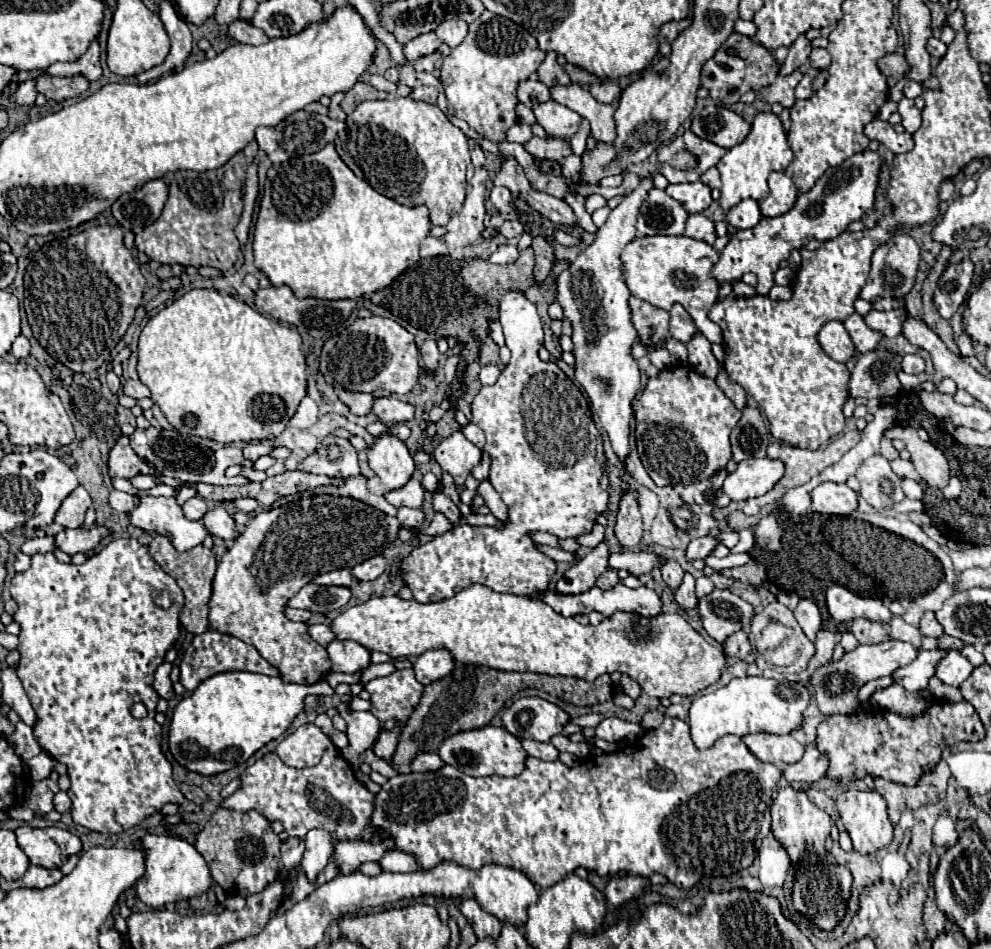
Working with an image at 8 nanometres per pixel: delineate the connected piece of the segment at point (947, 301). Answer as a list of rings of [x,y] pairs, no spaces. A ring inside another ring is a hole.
[[[963,258],[957,264],[947,264],[945,272],[939,278],[933,298],[941,318],[949,320],[959,310],[971,284],[973,284],[973,262],[969,258]]]

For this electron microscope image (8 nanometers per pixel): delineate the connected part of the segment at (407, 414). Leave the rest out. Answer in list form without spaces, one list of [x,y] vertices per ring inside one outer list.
[[[397,396],[375,398],[373,414],[377,414],[377,418],[383,420],[385,424],[397,424],[397,422],[413,420],[415,418],[415,406],[409,402],[401,402]]]

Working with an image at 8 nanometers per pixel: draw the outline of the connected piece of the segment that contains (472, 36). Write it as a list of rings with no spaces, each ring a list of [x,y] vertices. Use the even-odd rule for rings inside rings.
[[[485,10],[477,20],[469,24],[469,32],[465,40],[451,50],[451,54],[443,60],[441,66],[441,84],[447,96],[447,102],[457,118],[463,118],[479,136],[491,140],[491,142],[503,142],[507,130],[517,124],[517,84],[527,80],[543,62],[545,52],[539,50],[537,40],[519,24],[515,24],[509,18],[503,18],[499,14],[493,14]]]

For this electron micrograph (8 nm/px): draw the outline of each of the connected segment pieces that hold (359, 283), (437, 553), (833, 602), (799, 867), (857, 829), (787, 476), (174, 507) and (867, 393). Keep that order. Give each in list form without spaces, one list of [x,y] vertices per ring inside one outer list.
[[[333,144],[307,156],[297,156],[283,164],[273,164],[263,186],[261,210],[255,222],[253,256],[255,266],[277,286],[289,286],[297,298],[361,298],[389,286],[401,272],[419,260],[419,244],[429,236],[429,212],[423,206],[407,208],[375,192],[357,178],[339,158]]]
[[[507,292],[499,304],[499,321],[511,357],[497,382],[493,386],[481,386],[473,398],[471,422],[477,424],[487,436],[483,450],[491,458],[489,482],[507,504],[509,522],[505,522],[503,528],[469,524],[455,526],[445,534],[413,548],[413,552],[403,560],[403,578],[413,592],[413,598],[421,604],[453,598],[457,592],[475,582],[487,584],[495,592],[511,592],[527,598],[533,598],[537,592],[545,592],[555,574],[555,562],[535,549],[529,530],[545,530],[549,534],[557,534],[559,538],[575,538],[591,532],[595,518],[607,510],[609,482],[603,472],[603,450],[599,450],[601,434],[593,424],[589,404],[581,390],[555,362],[539,360],[538,351],[544,346],[544,329],[535,304],[521,292]]]
[[[839,584],[827,590],[827,608],[835,622],[851,622],[855,618],[867,618],[873,622],[889,624],[893,620],[891,610],[879,598],[861,598]]]
[[[791,786],[777,790],[771,806],[771,818],[771,832],[785,846],[795,868],[795,882],[791,890],[793,908],[811,920],[819,930],[833,930],[845,916],[853,876],[845,866],[831,866],[825,862],[825,844],[833,826],[831,818],[819,810],[803,790],[795,790]]]
[[[849,790],[843,792],[837,798],[837,808],[841,814],[841,820],[853,840],[853,846],[859,854],[875,854],[877,850],[885,848],[893,840],[893,826],[887,816],[887,802],[883,800],[881,794],[869,790],[869,792],[859,792],[859,790]]]
[[[851,430],[851,432],[845,432],[841,438],[837,438],[835,442],[831,442],[831,444],[829,444],[827,448],[823,448],[823,450],[801,450],[801,448],[793,448],[793,446],[787,446],[787,444],[781,444],[781,442],[769,444],[767,456],[773,458],[773,460],[781,460],[783,466],[785,466],[785,474],[783,474],[783,478],[771,488],[771,492],[767,492],[765,496],[759,496],[759,498],[749,498],[749,500],[745,502],[745,506],[743,506],[743,512],[745,512],[745,514],[759,514],[759,510],[761,510],[763,506],[775,504],[787,490],[809,482],[813,476],[817,476],[819,472],[823,472],[827,466],[839,462],[841,456],[843,456],[847,450],[851,450],[861,438],[863,438],[863,430]]]
[[[141,496],[141,504],[129,512],[129,520],[145,532],[167,536],[179,552],[199,546],[207,536],[201,522],[191,522],[183,516],[183,510],[175,498]]]
[[[877,348],[873,352],[861,354],[849,380],[849,392],[853,398],[881,398],[895,396],[901,390],[897,380],[899,356]]]

